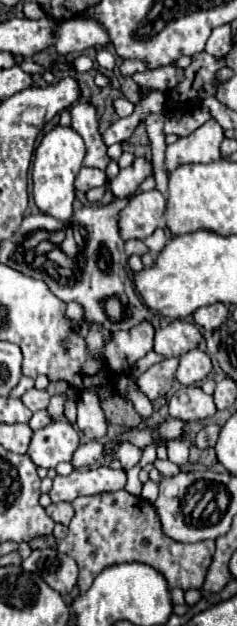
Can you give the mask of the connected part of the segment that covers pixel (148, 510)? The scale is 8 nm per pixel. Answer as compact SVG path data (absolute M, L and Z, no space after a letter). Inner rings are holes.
M118 490L112 494L96 494L82 496L72 502L76 514L68 526L68 536L58 542L58 550L70 554L78 568L78 588L84 592L92 586L94 578L112 564L124 562L142 562L156 568L168 582L168 588L200 590L206 578L206 572L212 564L212 556L216 552L216 542L194 542L182 544L166 538L158 526L158 516L154 514L154 506L138 496L128 494L126 490Z

